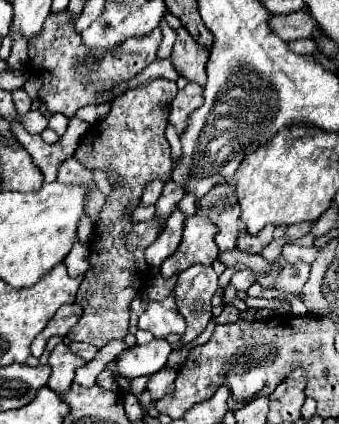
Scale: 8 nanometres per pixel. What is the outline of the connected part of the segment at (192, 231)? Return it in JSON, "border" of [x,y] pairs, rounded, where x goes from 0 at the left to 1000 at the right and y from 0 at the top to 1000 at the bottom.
{"border":[[[587,502],[569,507],[563,517],[546,517],[540,568],[528,587],[475,625],[475,649],[499,658],[504,649],[534,644],[575,620],[628,625],[628,616],[646,601],[646,587],[628,568],[634,550],[640,550],[640,535]]]}

